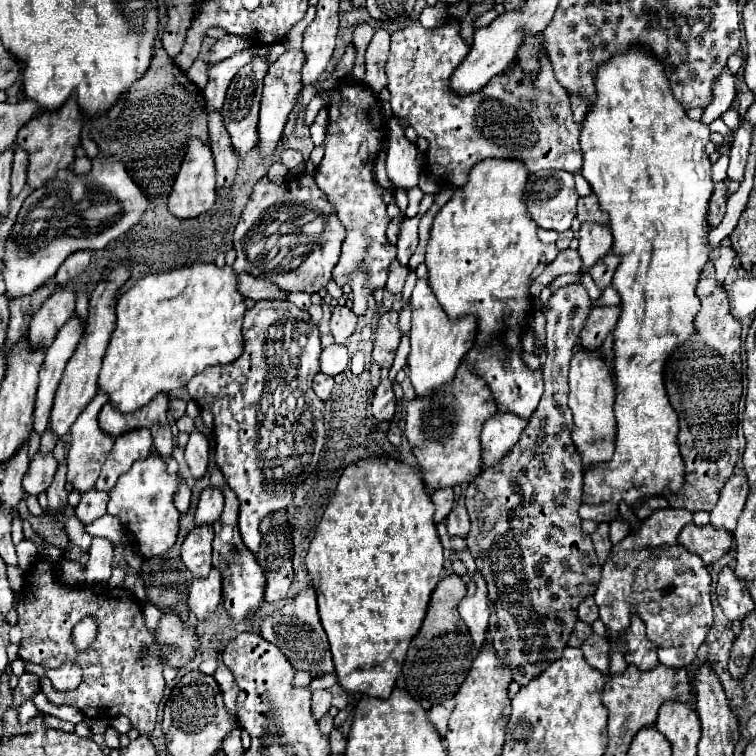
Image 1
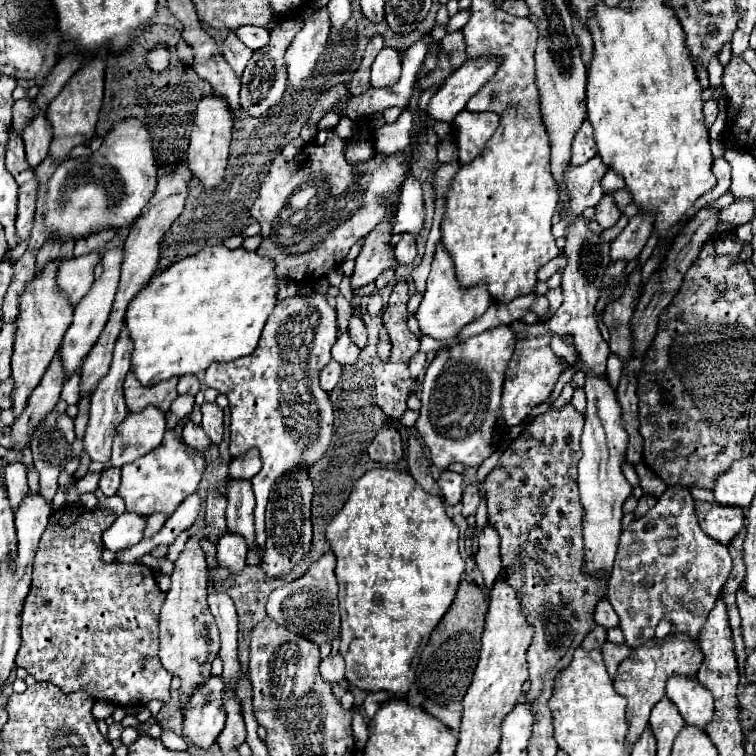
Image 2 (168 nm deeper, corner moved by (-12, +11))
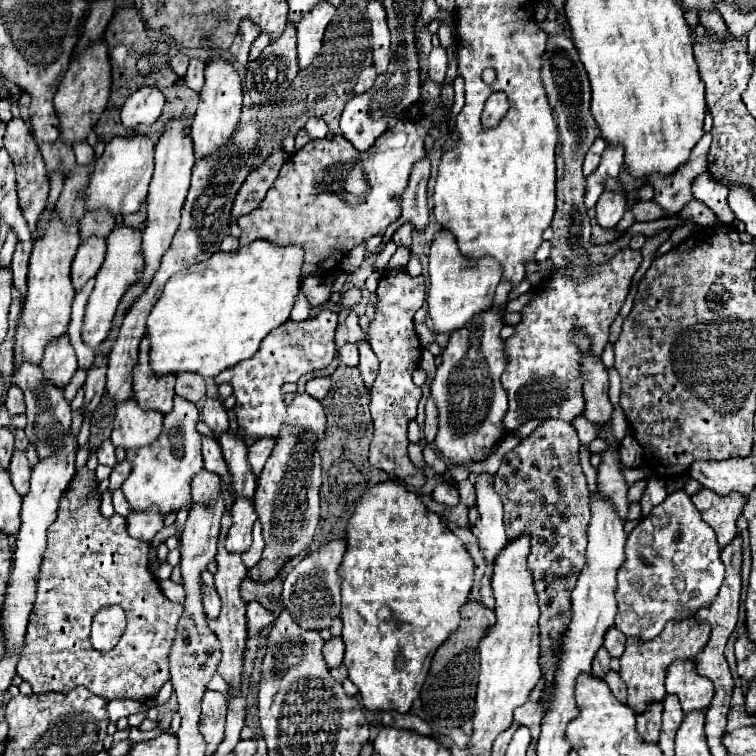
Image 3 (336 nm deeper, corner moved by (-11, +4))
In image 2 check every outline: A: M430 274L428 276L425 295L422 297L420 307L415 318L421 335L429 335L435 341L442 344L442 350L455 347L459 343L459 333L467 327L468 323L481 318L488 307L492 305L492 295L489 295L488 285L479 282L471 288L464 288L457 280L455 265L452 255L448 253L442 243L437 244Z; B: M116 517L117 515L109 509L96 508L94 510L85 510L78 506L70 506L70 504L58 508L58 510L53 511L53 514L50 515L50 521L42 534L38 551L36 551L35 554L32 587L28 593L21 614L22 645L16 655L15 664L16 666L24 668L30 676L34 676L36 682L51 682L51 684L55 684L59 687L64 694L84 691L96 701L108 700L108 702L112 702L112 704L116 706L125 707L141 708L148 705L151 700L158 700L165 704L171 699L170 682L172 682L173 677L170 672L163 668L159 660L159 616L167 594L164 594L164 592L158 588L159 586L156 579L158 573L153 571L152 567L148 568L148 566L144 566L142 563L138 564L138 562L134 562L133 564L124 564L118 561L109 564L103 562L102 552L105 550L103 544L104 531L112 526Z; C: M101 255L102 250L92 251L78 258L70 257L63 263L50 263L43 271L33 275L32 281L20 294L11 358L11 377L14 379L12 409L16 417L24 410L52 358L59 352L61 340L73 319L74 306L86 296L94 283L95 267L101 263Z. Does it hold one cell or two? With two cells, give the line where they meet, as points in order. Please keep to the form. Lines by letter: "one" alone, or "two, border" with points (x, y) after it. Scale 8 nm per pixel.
A: one
B: one
C: two, border (59, 263), (56, 268), (56, 286), (64, 292), (68, 300), (74, 305)

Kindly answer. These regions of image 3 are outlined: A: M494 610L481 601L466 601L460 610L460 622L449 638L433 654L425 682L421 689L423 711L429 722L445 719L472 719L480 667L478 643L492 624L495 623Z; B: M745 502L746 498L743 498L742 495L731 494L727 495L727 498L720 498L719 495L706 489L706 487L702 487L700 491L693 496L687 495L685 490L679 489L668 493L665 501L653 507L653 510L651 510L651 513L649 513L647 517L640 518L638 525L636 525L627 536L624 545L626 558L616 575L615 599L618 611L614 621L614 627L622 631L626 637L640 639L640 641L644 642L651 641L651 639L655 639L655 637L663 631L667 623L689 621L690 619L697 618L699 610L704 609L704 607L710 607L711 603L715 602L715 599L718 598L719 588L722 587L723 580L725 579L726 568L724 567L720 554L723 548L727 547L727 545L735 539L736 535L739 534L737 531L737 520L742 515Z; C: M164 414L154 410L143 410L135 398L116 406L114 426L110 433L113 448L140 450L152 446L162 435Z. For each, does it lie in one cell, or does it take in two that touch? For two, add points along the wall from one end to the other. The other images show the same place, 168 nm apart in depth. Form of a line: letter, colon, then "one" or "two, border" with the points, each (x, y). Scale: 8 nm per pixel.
A: one
B: two, border (690, 496), (690, 500), (698, 513), (714, 532), (716, 542), (721, 550)
C: one

